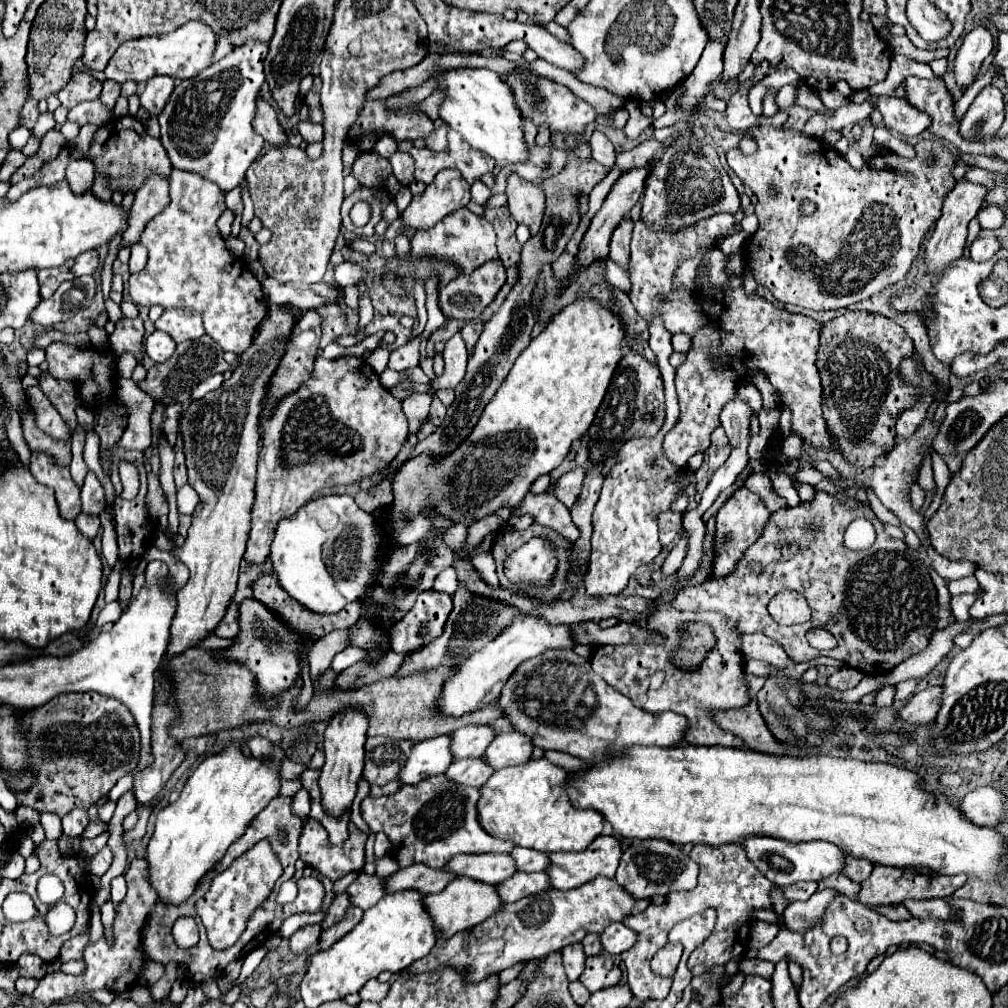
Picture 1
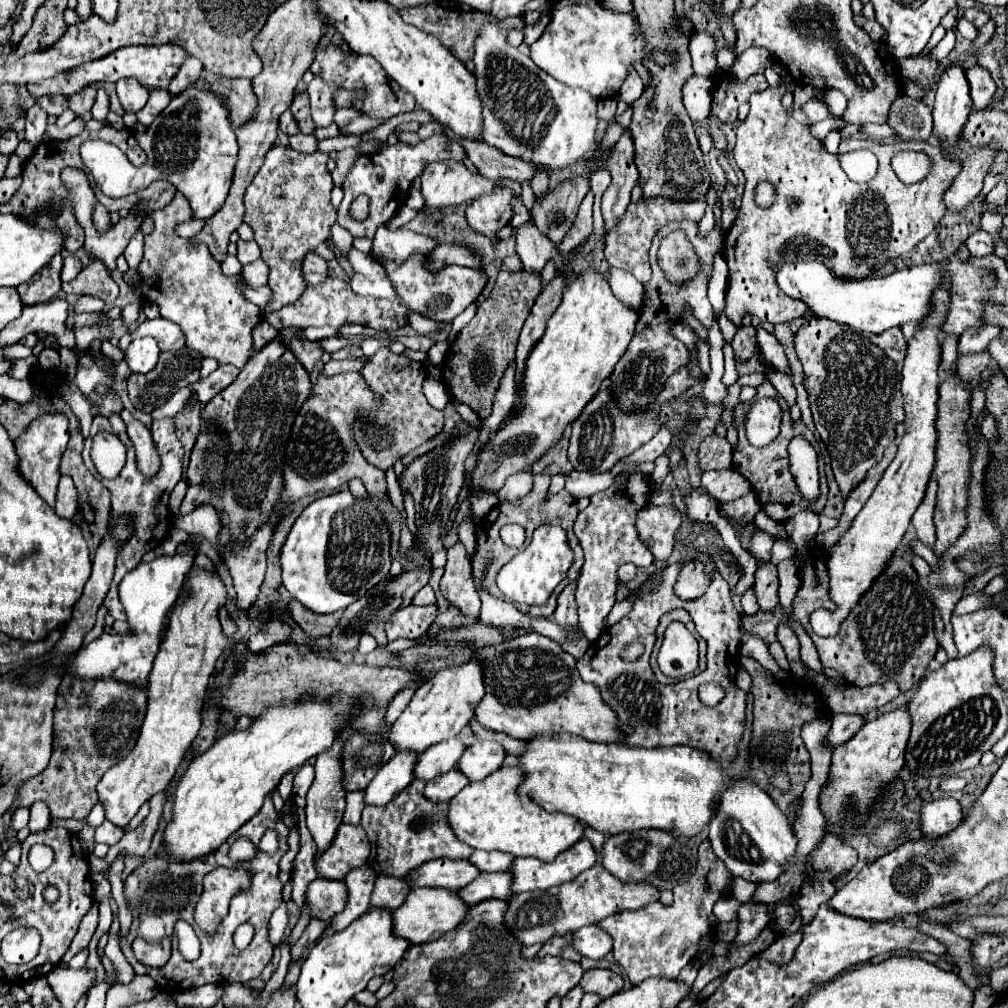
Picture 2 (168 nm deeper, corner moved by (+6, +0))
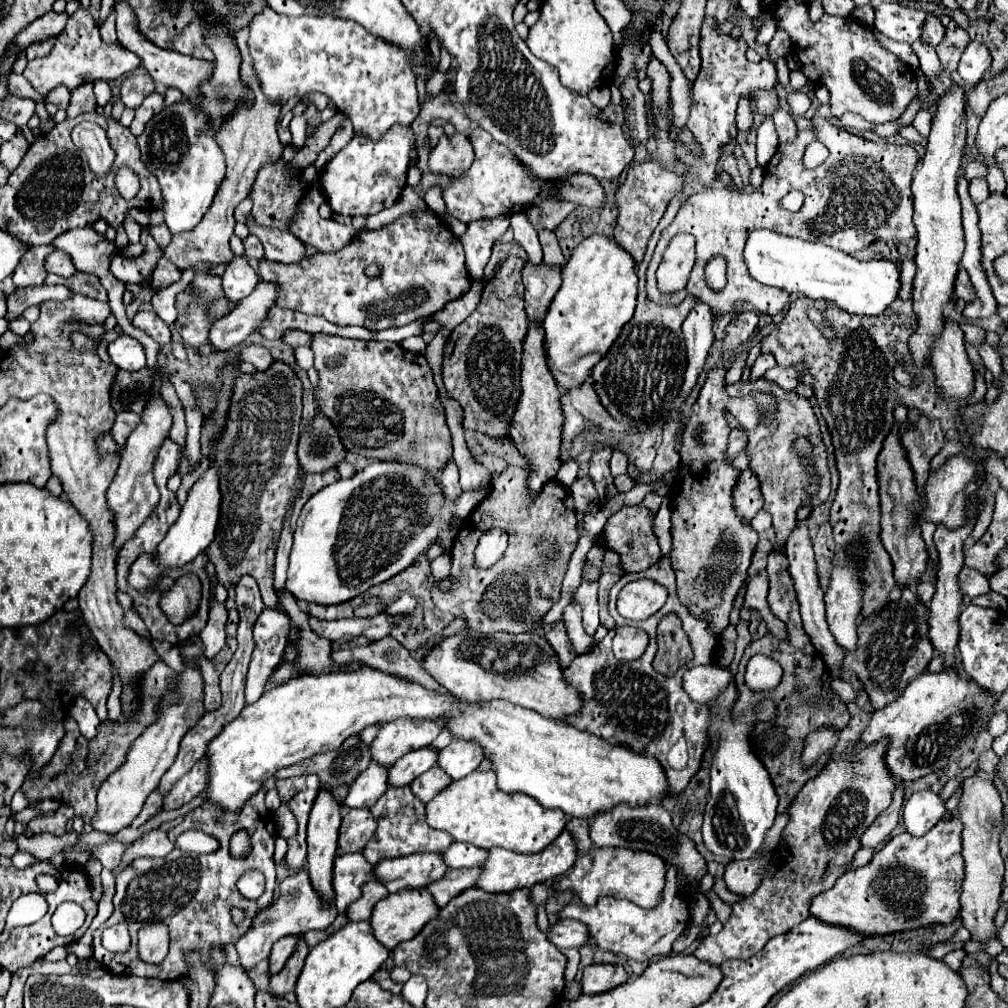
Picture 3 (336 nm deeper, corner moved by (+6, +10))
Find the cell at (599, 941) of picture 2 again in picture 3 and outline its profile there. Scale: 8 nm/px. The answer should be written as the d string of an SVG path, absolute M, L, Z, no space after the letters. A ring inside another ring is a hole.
M565 918L565 920L559 920L555 926L549 928L549 940L559 950L581 948L591 940L591 934L589 934L589 928L583 922Z

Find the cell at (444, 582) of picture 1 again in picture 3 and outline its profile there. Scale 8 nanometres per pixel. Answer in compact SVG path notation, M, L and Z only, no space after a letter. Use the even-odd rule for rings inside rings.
M405 592L399 600L395 600L391 606L389 606L389 612L391 614L399 614L399 612L411 612L413 608L417 606L417 598L409 592Z

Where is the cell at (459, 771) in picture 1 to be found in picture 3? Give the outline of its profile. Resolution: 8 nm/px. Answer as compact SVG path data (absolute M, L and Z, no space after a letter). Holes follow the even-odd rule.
M433 766L431 770L423 772L421 776L417 776L413 782L411 782L411 790L413 794L423 800L423 802L429 802L433 800L443 788L447 788L453 780L447 776L447 772L443 772L439 766Z

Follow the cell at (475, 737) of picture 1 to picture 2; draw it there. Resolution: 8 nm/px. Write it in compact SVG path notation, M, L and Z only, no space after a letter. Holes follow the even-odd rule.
M451 738L437 746L431 746L429 750L425 750L423 756L417 758L413 776L421 778L421 780L433 780L439 774L453 770L457 760L461 758L463 750L465 750L465 746L457 738Z

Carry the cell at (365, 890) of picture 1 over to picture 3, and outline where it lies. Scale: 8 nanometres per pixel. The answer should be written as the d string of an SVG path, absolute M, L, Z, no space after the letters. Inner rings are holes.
M305 870L285 878L279 884L277 896L273 900L273 904L269 906L269 912L261 912L261 916L257 916L257 924L253 924L253 928L241 936L241 940L235 944L239 958L241 958L241 966L245 970L253 968L257 962L261 962L263 958L267 958L271 954L271 946L281 938L281 936L289 936L289 934L305 934L307 930L325 930L327 926L333 924L333 920L337 918L337 908L335 908L335 900L325 902L321 898L321 894L311 886L309 874Z

